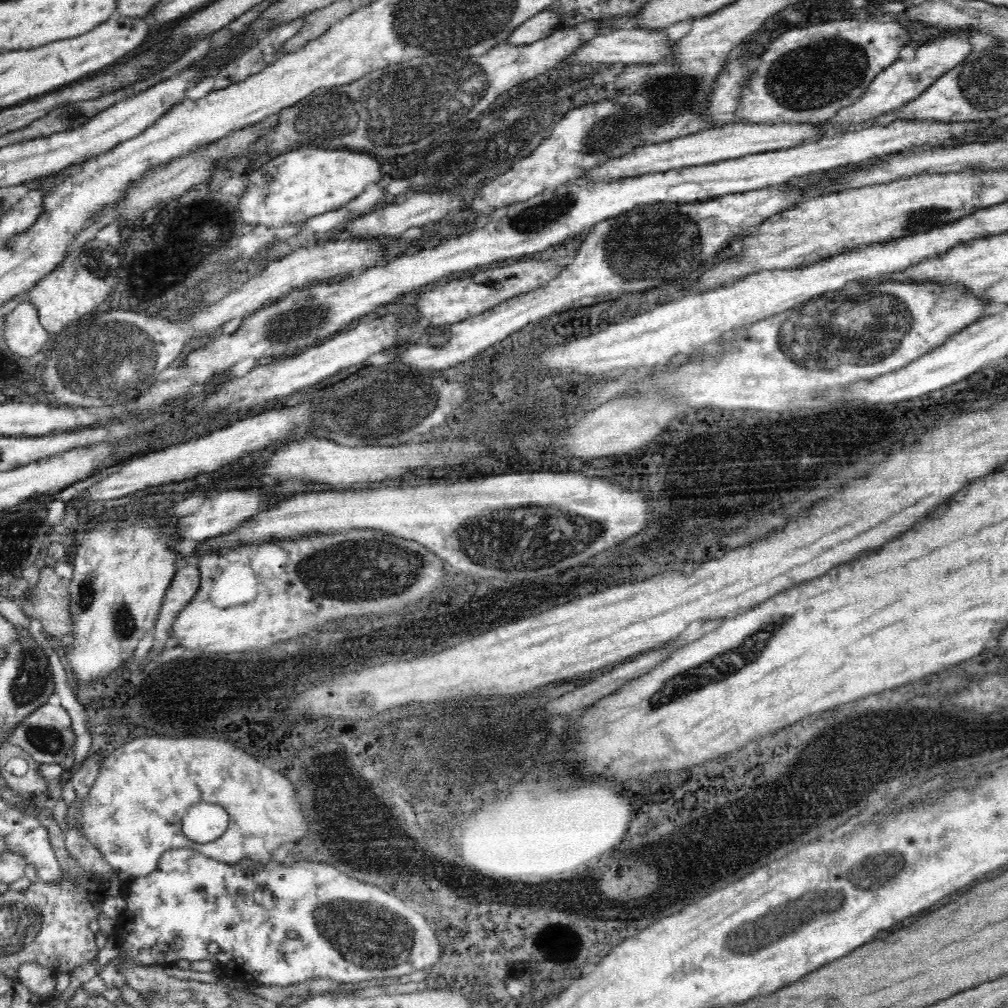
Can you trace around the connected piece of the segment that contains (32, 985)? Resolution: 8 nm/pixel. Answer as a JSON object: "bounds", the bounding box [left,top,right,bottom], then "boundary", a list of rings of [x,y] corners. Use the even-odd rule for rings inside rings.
{"bounds":[18,962,57,1000],"boundary":[[[23,962],[18,967],[18,978],[41,1000],[54,999],[57,973],[34,962]]]}

